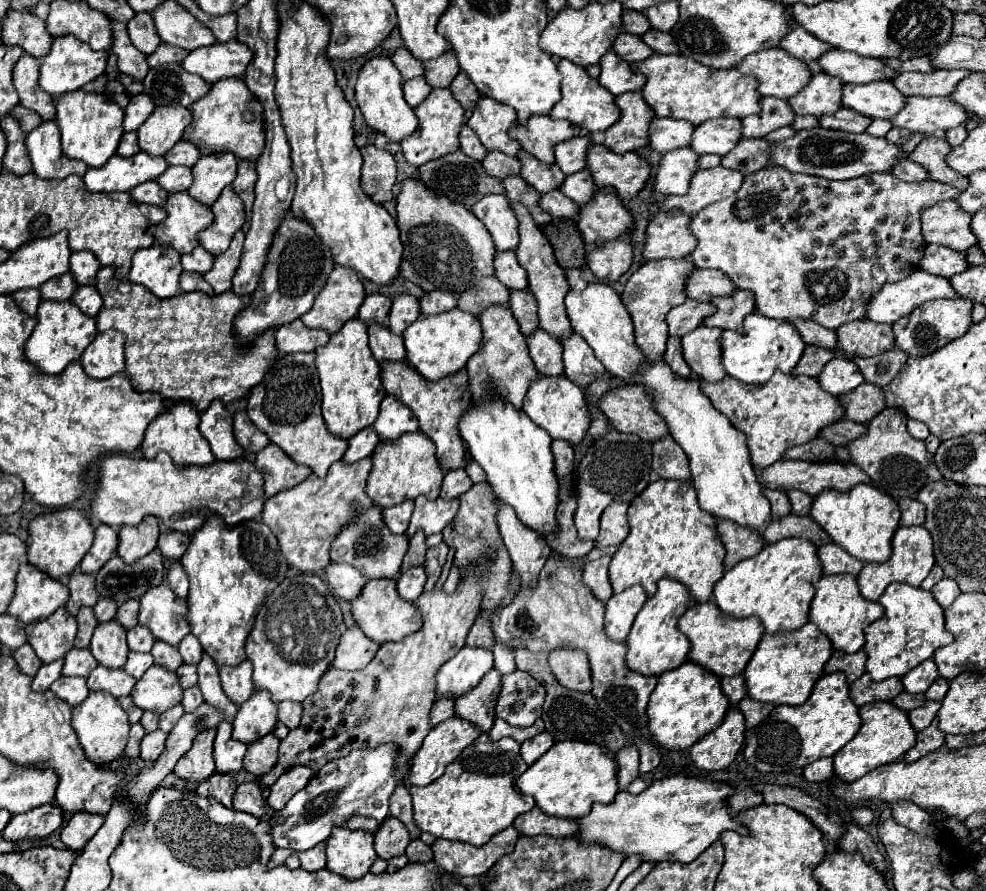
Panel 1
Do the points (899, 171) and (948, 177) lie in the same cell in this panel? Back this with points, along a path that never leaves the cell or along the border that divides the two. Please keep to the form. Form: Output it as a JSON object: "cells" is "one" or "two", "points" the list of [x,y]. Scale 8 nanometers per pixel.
{"cells":"two","points":[[908,156],[912,162],[917,162],[926,168],[929,179]]}

